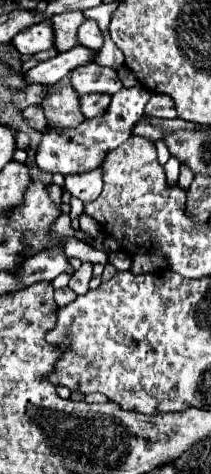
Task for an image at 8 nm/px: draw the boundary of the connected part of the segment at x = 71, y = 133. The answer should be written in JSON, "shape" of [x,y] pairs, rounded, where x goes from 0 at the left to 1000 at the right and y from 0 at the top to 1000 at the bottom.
{"shape":[[[635,181],[616,190],[569,190],[531,203],[521,228],[474,241],[445,245],[427,253],[398,253],[389,262],[351,266],[351,270],[242,270],[232,268],[218,287],[199,287],[180,312],[171,312],[171,350],[199,363],[237,363],[237,367],[389,367],[389,363],[427,363],[445,354],[464,354],[493,338],[493,329],[559,312],[569,304],[588,304],[588,295],[616,291],[626,266],[645,262],[645,253],[664,245],[682,245],[682,224],[711,207],[711,194],[682,181]]]}

